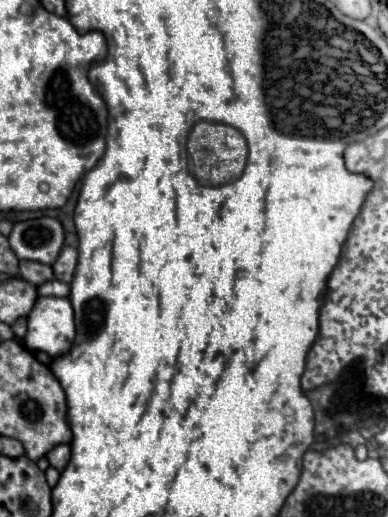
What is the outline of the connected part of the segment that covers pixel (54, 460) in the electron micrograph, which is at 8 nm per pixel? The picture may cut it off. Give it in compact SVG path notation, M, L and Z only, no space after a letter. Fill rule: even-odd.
M59 444L57 448L53 448L53 450L49 452L47 460L49 460L49 464L51 464L53 468L57 468L57 470L61 472L61 470L67 466L69 456L71 456L71 448L69 448L67 444Z

